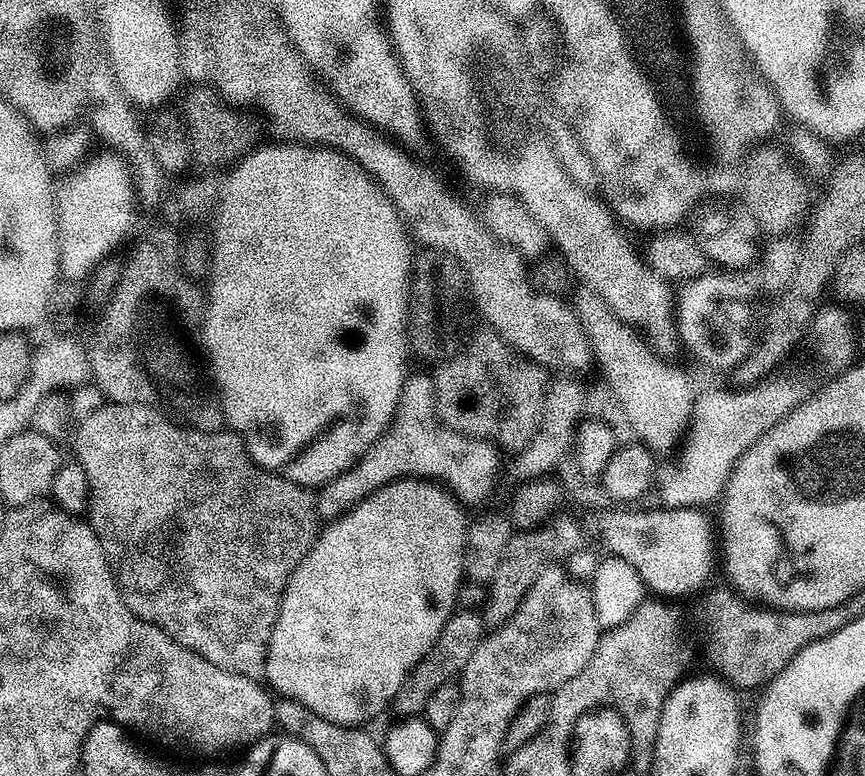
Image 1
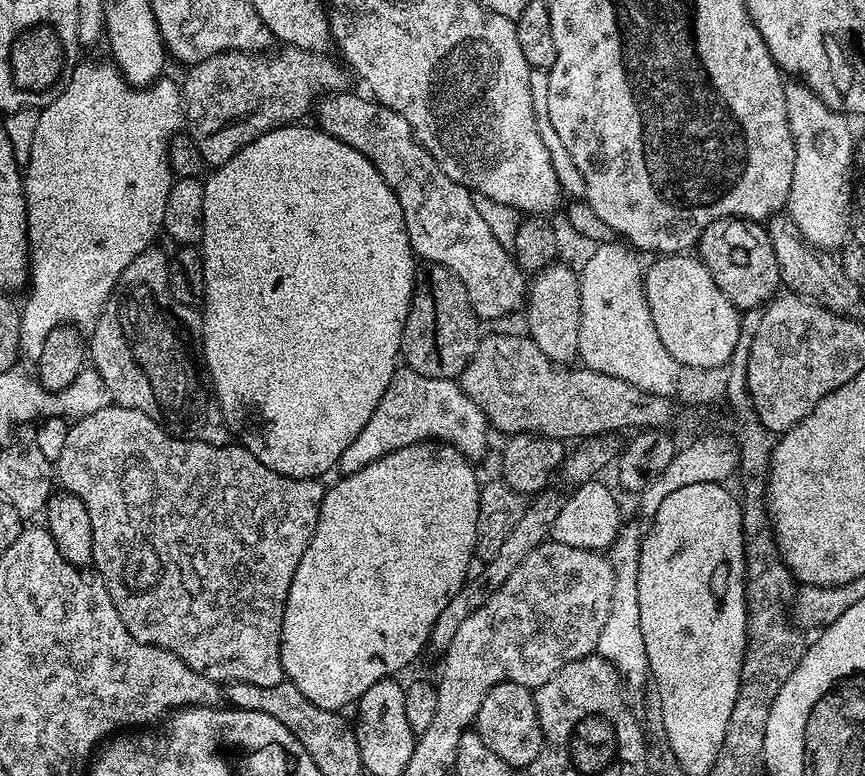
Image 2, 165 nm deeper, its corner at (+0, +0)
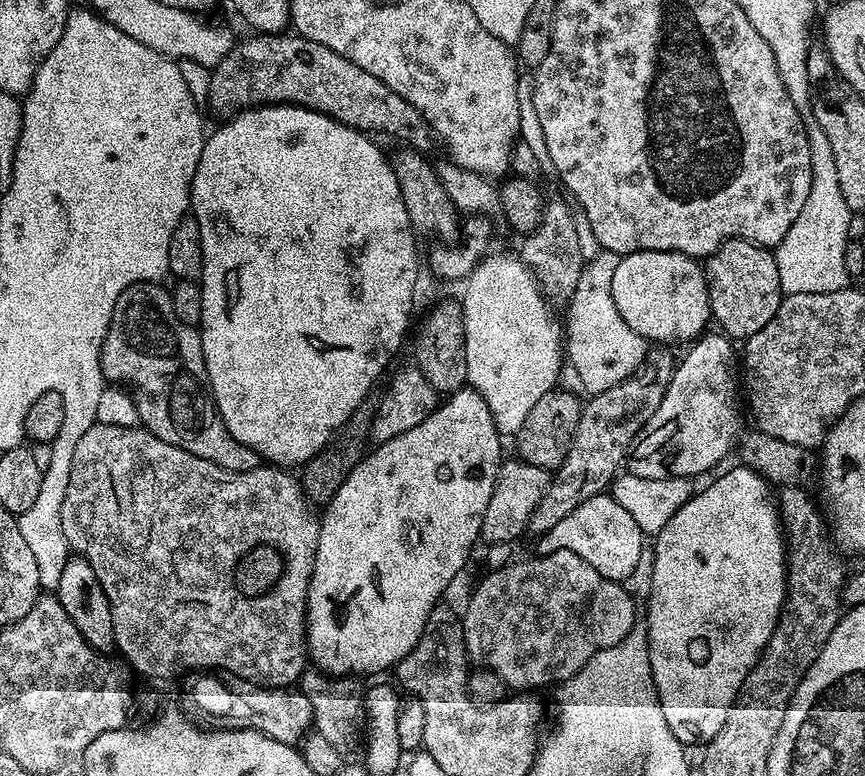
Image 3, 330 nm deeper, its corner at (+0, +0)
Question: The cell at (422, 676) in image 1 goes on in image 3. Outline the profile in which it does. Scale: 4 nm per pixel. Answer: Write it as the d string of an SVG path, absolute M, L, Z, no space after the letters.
M649 347L648 355L639 370L618 382L618 386L610 386L610 390L595 393L589 399L592 401L589 404L587 401L581 407L570 450L566 450L566 458L551 473L546 494L542 502L534 506L534 512L528 519L526 528L529 533L533 532L533 537L537 538L552 530L580 503L603 493L616 479L636 433L658 409L666 394L674 369L674 358L672 360L672 352L668 348L671 347Z

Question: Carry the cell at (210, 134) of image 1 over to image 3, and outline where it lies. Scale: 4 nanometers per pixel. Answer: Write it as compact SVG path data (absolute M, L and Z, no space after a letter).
M252 34L249 40L233 43L230 54L226 54L226 58L222 58L222 62L218 62L216 67L211 69L208 80L208 104L214 111L220 115L220 118L231 118L237 112L247 112L249 108L259 108L265 104L297 104L299 108L309 108L315 112L326 114L330 118L334 118L338 122L342 122L351 128L357 128L365 134L377 134L376 132L385 132L388 136L393 136L396 140L401 140L401 145L407 146L409 149L415 150L421 154L428 154L434 145L434 137L432 128L422 118L422 114L414 106L410 106L410 102L406 102L406 98L402 98L398 94L394 94L385 84L374 74L366 74L366 70L362 70L362 66L354 66L354 62L350 62L346 58L342 58L338 54L334 54L334 50L330 50L326 46L322 46L313 40L307 40L305 36L299 34Z

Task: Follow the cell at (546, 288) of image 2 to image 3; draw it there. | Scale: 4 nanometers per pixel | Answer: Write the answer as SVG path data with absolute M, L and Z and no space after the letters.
M549 199L536 229L527 233L523 240L524 245L518 249L518 255L536 275L541 289L553 301L556 299L564 302L571 298L586 263L586 256L580 253L580 232L576 229L576 220L572 217L571 210L560 200Z

